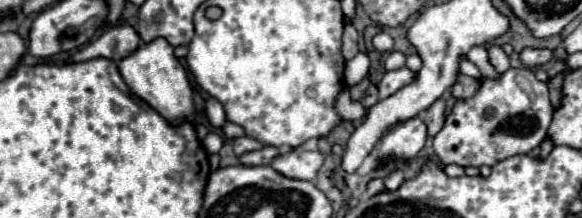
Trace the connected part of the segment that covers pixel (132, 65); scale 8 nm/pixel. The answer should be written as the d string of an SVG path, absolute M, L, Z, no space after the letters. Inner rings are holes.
M158 37L150 43L142 43L128 57L118 61L118 71L132 93L144 99L152 109L160 111L160 115L164 115L170 123L180 123L184 119L194 121L192 87L188 83L184 67L180 67L180 61L174 55L174 47L166 39Z

